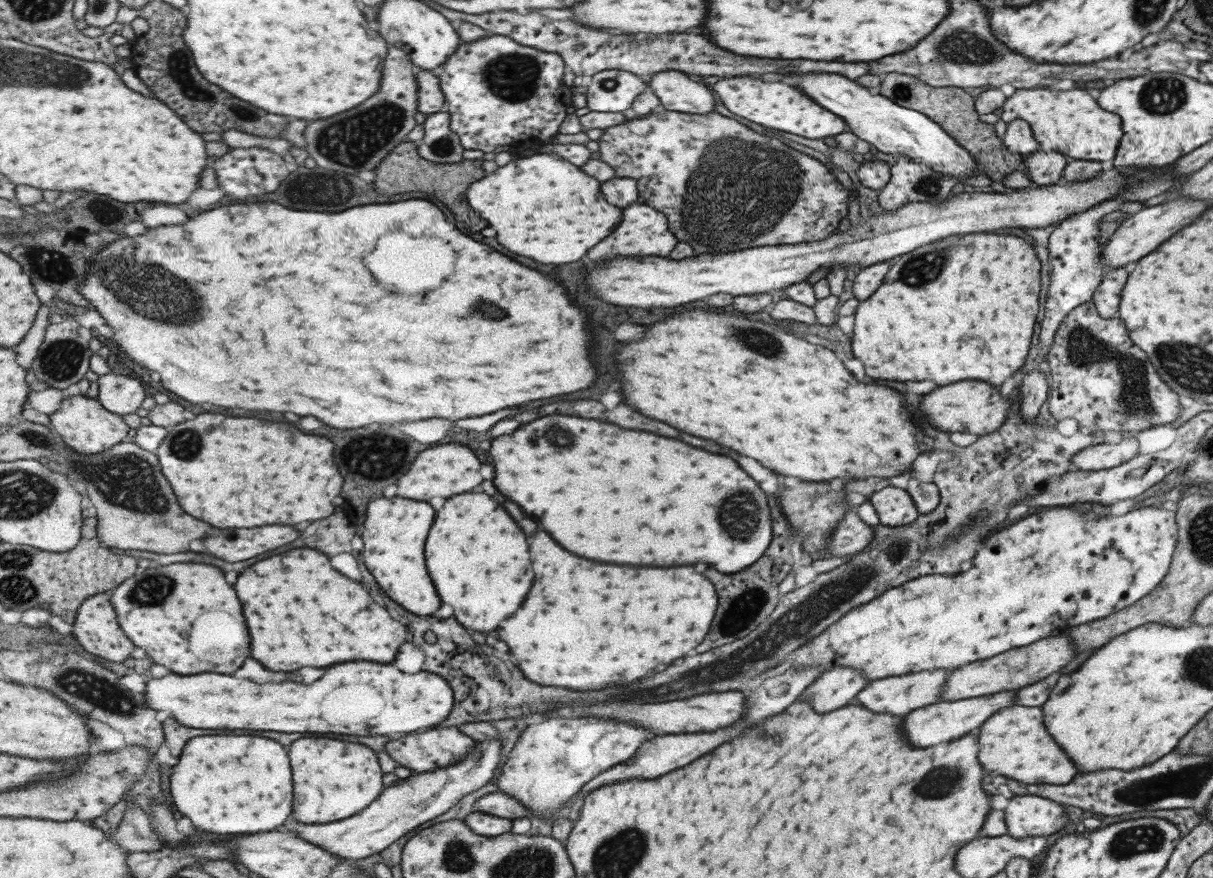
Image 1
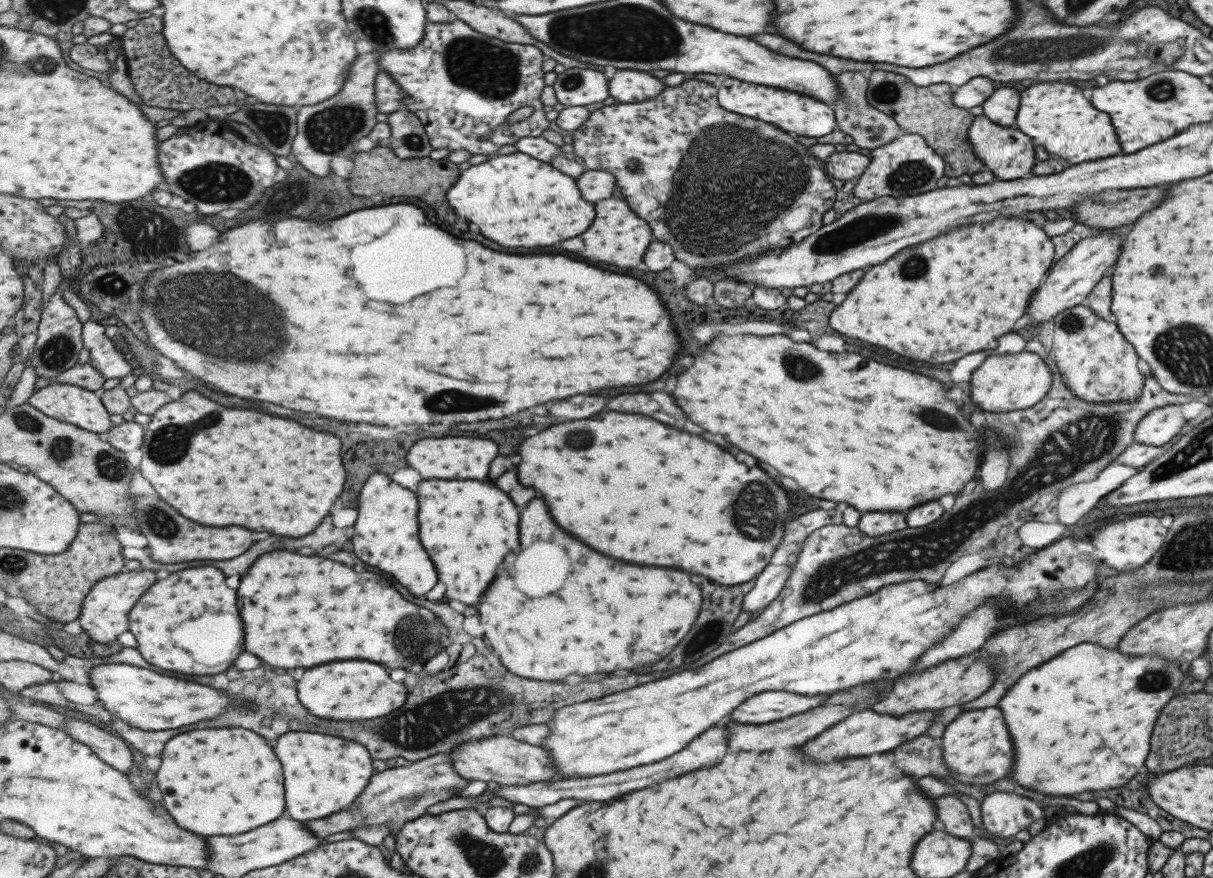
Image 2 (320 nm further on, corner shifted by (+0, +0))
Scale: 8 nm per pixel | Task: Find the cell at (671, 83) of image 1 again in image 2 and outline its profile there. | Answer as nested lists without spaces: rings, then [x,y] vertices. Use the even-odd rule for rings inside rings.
[[[618,69],[617,72],[611,78],[611,95],[619,103],[634,103],[643,102],[644,100],[649,100],[659,96],[663,90],[665,90],[665,84],[662,79],[656,78],[651,75],[649,71],[637,71],[629,69]]]

